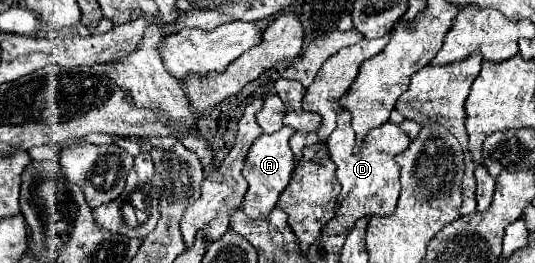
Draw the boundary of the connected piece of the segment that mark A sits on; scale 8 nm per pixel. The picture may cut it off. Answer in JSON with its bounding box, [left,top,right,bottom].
[243,126,295,218]

